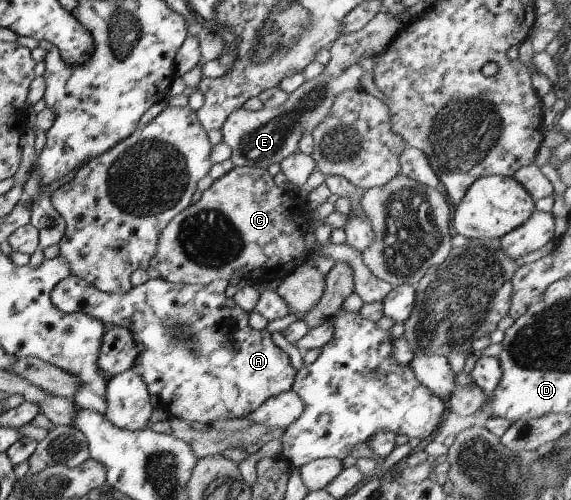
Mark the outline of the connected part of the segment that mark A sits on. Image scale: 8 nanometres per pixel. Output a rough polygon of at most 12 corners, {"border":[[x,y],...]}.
{"border":[[75,275],[62,313],[123,326],[155,405],[208,427],[291,389],[270,332],[208,285]]}

